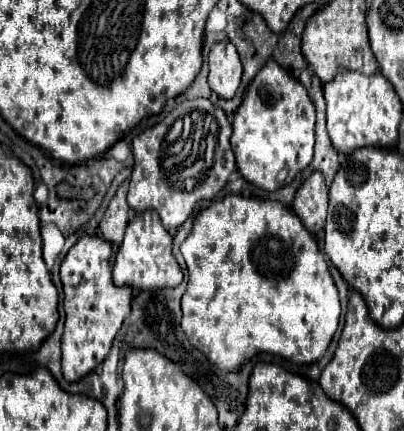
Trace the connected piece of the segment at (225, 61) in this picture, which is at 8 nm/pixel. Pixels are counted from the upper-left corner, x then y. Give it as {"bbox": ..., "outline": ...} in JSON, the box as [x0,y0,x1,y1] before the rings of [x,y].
{"bbox":[209,41,243,99],"outline":[[[219,41],[209,51],[209,87],[221,99],[231,99],[241,83],[243,65],[233,43]]]}

